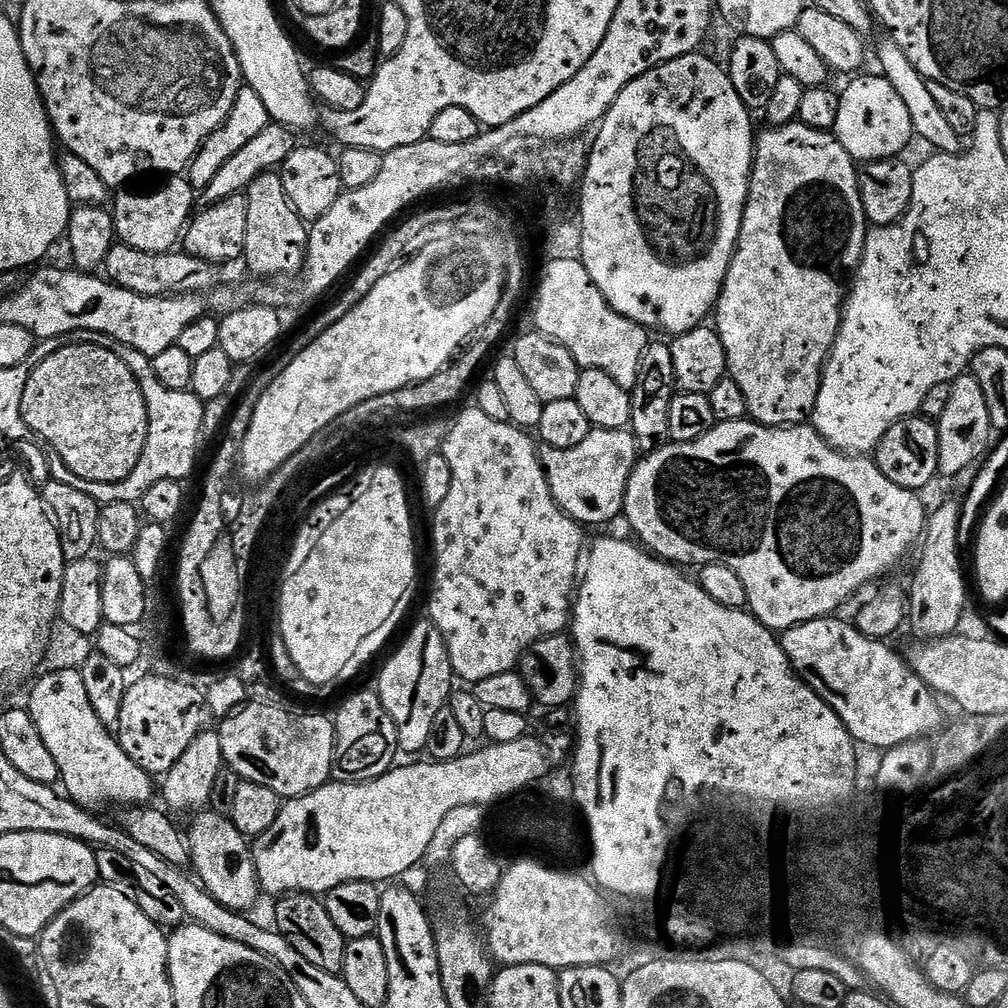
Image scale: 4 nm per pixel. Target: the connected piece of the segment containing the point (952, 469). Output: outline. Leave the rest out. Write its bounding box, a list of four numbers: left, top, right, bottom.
[938,374,993,476]

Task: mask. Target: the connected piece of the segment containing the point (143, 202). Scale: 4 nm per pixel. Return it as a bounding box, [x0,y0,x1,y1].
[111,176,197,253]

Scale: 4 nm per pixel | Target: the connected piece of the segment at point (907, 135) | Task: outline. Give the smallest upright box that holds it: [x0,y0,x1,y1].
[834,74,914,162]

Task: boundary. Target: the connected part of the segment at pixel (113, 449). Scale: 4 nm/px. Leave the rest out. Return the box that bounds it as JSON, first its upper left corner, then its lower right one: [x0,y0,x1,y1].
[20,342,148,484]

